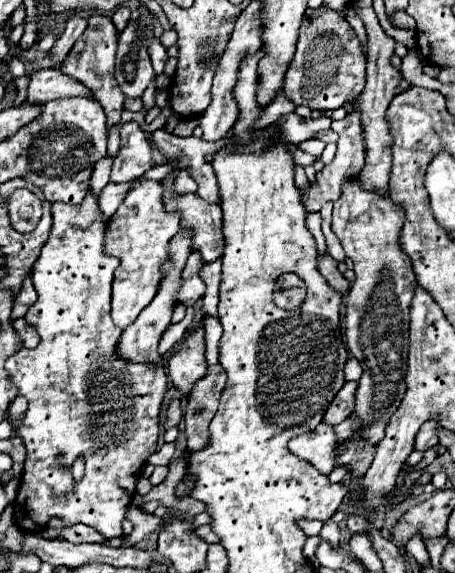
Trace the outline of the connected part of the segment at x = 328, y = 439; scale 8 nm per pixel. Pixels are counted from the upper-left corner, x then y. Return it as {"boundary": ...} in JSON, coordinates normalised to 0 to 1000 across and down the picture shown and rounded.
{"boundary":[[[705,736],[692,754],[675,754],[635,768],[635,785],[666,803],[679,803],[705,824],[727,824],[736,813],[745,785],[745,768],[736,747],[719,736]]]}

